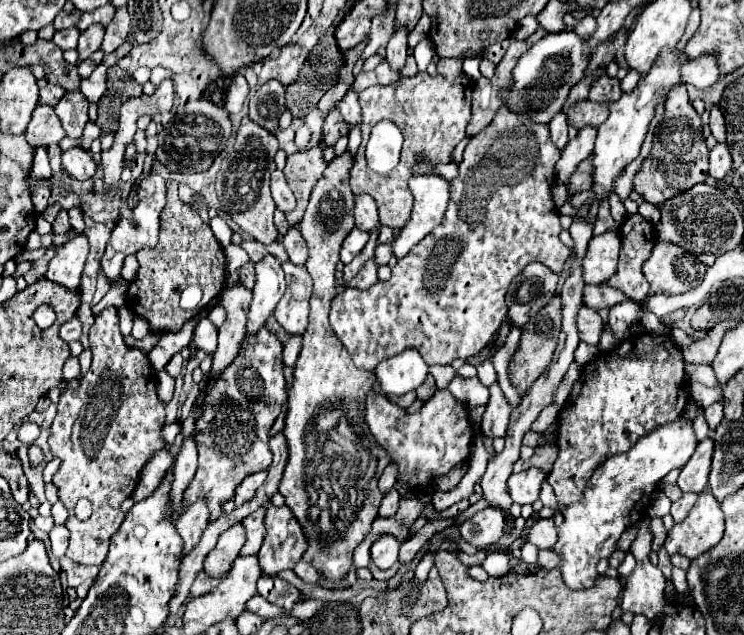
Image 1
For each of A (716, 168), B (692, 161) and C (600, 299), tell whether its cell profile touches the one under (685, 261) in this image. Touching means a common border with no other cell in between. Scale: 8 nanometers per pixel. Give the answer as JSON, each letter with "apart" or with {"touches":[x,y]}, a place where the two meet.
{"A":"apart","B":"apart","C":"apart"}

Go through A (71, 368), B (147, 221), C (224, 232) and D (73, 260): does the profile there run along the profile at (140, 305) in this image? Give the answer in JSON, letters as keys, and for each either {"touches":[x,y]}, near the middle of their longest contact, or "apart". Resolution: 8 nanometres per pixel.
{"A":"apart","B":{"touches":[159,221]},"C":{"touches":[214,236]},"D":"apart"}

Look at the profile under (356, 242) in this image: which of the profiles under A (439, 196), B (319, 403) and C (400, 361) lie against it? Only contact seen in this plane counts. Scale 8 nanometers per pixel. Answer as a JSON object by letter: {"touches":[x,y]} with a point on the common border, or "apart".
{"A":"apart","B":{"touches":[342,243]},"C":"apart"}

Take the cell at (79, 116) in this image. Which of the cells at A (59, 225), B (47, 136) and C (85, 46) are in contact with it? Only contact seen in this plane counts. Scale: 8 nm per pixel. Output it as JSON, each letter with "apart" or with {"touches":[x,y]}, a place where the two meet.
{"A":"apart","B":{"touches":[60,120]},"C":"apart"}

